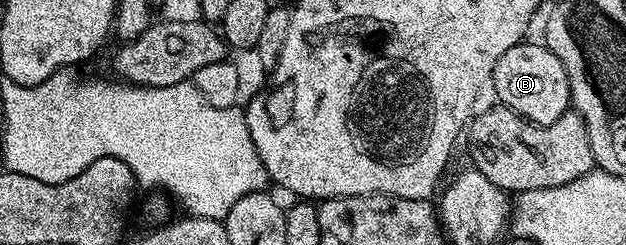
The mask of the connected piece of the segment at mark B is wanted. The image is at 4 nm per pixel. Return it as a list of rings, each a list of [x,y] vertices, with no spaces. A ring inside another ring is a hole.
[[[525,40],[518,43],[514,48],[510,48],[510,52],[505,52],[498,60],[498,64],[492,73],[491,89],[496,89],[496,94],[501,103],[510,107],[514,112],[518,112],[522,117],[534,122],[538,126],[549,126],[554,124],[554,120],[558,120],[558,116],[562,116],[570,109],[572,97],[570,96],[570,80],[566,76],[566,68],[562,68],[562,60],[558,60],[558,56],[554,56],[554,52],[550,52],[548,47],[543,44],[535,46],[531,40]]]

